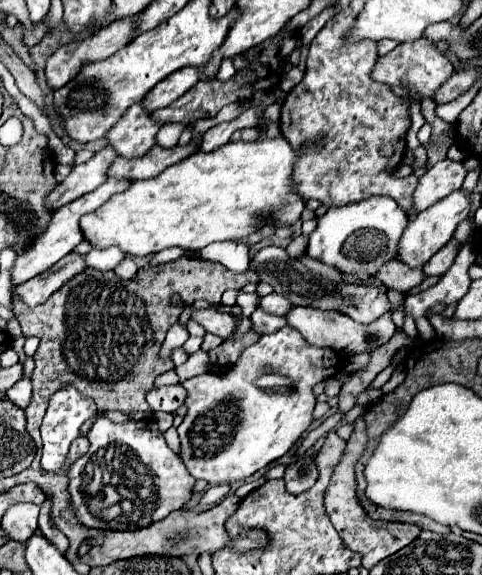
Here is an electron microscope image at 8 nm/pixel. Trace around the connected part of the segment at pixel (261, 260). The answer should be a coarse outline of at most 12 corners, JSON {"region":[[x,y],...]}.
{"region":[[278,246],[250,264],[294,306],[370,324],[390,310],[384,286],[332,282]]}

